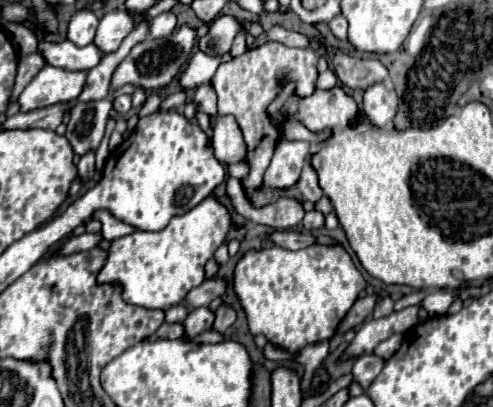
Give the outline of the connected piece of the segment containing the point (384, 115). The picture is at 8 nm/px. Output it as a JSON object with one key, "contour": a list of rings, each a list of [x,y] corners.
{"contour":[[[376,82],[370,88],[366,88],[362,104],[362,110],[368,116],[368,120],[374,126],[382,128],[392,122],[398,108],[398,96],[384,82]]]}

